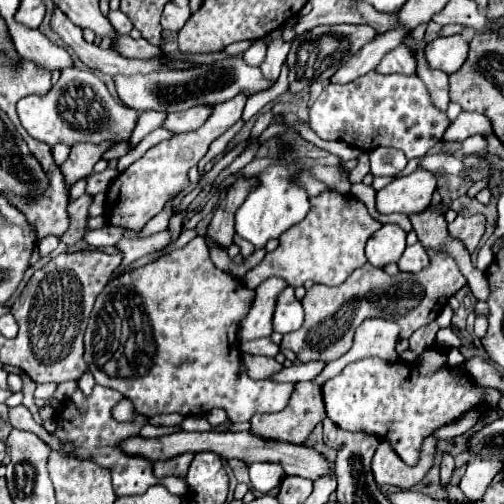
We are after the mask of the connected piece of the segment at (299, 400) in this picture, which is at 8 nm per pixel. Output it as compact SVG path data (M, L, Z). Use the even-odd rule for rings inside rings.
M299 383L299 389L293 391L289 405L279 413L263 413L251 417L251 431L267 437L267 439L279 439L289 443L305 443L307 435L313 431L313 427L325 419L325 407L323 407L323 395L321 389L313 383Z

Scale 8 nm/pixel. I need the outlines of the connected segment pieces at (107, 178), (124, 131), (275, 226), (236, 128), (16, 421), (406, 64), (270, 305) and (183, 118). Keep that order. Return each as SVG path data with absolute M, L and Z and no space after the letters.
M109 167L109 169L101 171L101 173L93 173L93 175L89 177L89 181L87 181L87 193L89 193L89 195L105 193L107 187L109 187L109 183L111 183L117 175L119 175L119 171L113 169L113 167Z
M69 67L61 71L59 81L51 87L47 95L27 95L17 103L17 113L21 125L27 133L47 145L67 143L75 145L81 141L101 143L105 139L129 141L131 131L137 125L139 113L135 109L119 105L107 91L105 83L91 71Z
M273 165L267 167L265 171L261 171L259 177L259 185L255 191L249 193L249 197L245 199L245 203L237 209L237 221L235 221L235 233L253 243L255 249L261 249L267 245L269 239L279 237L281 233L285 233L291 225L299 223L307 211L309 211L309 195L305 193L305 189L301 189L299 185L293 183L293 177L299 173L299 167L285 167L285 165Z
M240 119L237 123L235 123L235 125L230 127L223 135L221 135L215 141L213 141L213 143L211 143L207 154L197 165L200 174L199 181L206 173L205 165L208 162L212 161L213 158L224 152L227 144L241 130L243 126L244 126L244 121Z
M17 405L17 407L9 407L9 423L15 429L25 429L25 431L33 431L35 435L39 435L47 445L51 445L53 449L59 451L59 443L55 443L55 437L51 433L47 433L43 429L43 425L35 423L29 409L25 405Z
M399 45L395 51L389 51L385 59L381 59L379 73L399 73L399 75L417 75L417 57L415 49L409 45Z
M271 277L255 289L257 295L251 305L251 311L247 313L247 317L243 319L243 323L239 327L241 343L251 341L251 339L259 339L259 337L269 337L273 333L271 321L273 321L277 297L285 287L287 287L287 283L283 279Z
M197 105L197 107L189 107L185 111L169 113L163 127L171 129L173 133L189 133L189 131L199 129L207 121L211 111L213 111L213 105Z

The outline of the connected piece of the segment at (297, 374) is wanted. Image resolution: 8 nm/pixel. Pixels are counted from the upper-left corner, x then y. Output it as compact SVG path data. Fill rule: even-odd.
M293 363L289 367L283 367L275 375L271 375L273 381L311 381L319 371L325 367L325 363Z

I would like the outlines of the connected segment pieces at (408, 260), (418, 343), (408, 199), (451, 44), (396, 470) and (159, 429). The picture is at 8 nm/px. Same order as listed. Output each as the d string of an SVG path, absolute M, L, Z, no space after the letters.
M415 243L405 249L405 253L399 259L399 269L407 273L419 273L421 269L429 267L429 255L421 243Z
M429 323L427 327L421 327L417 329L411 337L409 337L409 351L415 351L415 353L421 353L425 351L427 347L433 345L435 341L435 333L437 333L437 323Z
M417 169L411 175L399 177L377 191L375 207L379 213L419 213L429 207L435 185L437 181L431 171Z
M461 35L439 37L425 45L425 59L431 69L439 69L447 75L453 75L467 59L467 41Z
M425 437L419 451L419 461L417 465L411 467L397 455L391 443L387 441L381 443L379 449L375 451L373 465L371 465L377 485L397 485L401 489L413 487L431 469L433 453L435 453L435 437Z
M147 425L147 427L143 427L143 437L159 437L159 435L165 435L165 433L175 433L175 431L179 431L179 429L181 429L179 425L173 425L173 427Z

